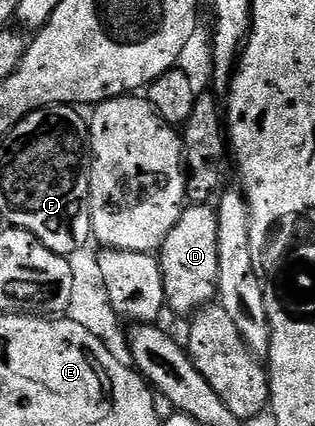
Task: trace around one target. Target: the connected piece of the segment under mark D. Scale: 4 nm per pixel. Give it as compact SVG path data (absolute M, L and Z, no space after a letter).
M190 205L181 213L179 224L171 228L167 240L161 245L159 261L165 285L168 309L177 314L192 316L217 298L219 280L219 224L212 205Z

